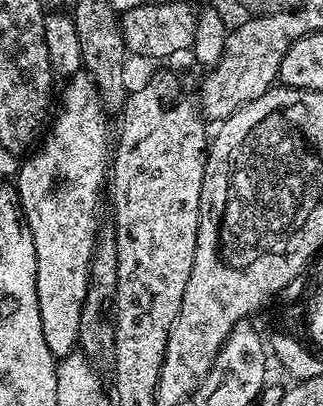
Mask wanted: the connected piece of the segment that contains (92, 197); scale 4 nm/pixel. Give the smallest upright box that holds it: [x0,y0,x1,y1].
[16,71,112,359]

